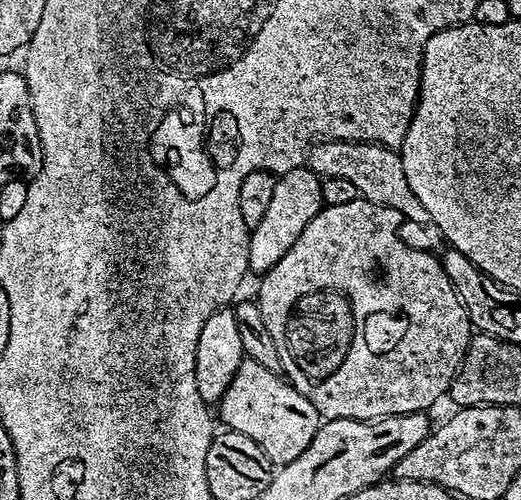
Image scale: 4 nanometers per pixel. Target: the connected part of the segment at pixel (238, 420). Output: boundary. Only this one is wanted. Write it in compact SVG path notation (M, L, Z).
M250 358L239 364L239 372L235 372L235 380L231 380L231 388L227 388L221 398L219 409L226 422L224 425L243 436L251 436L274 464L284 464L299 457L307 444L315 440L323 421L315 404L298 392L292 382L263 368L263 364L255 364Z

